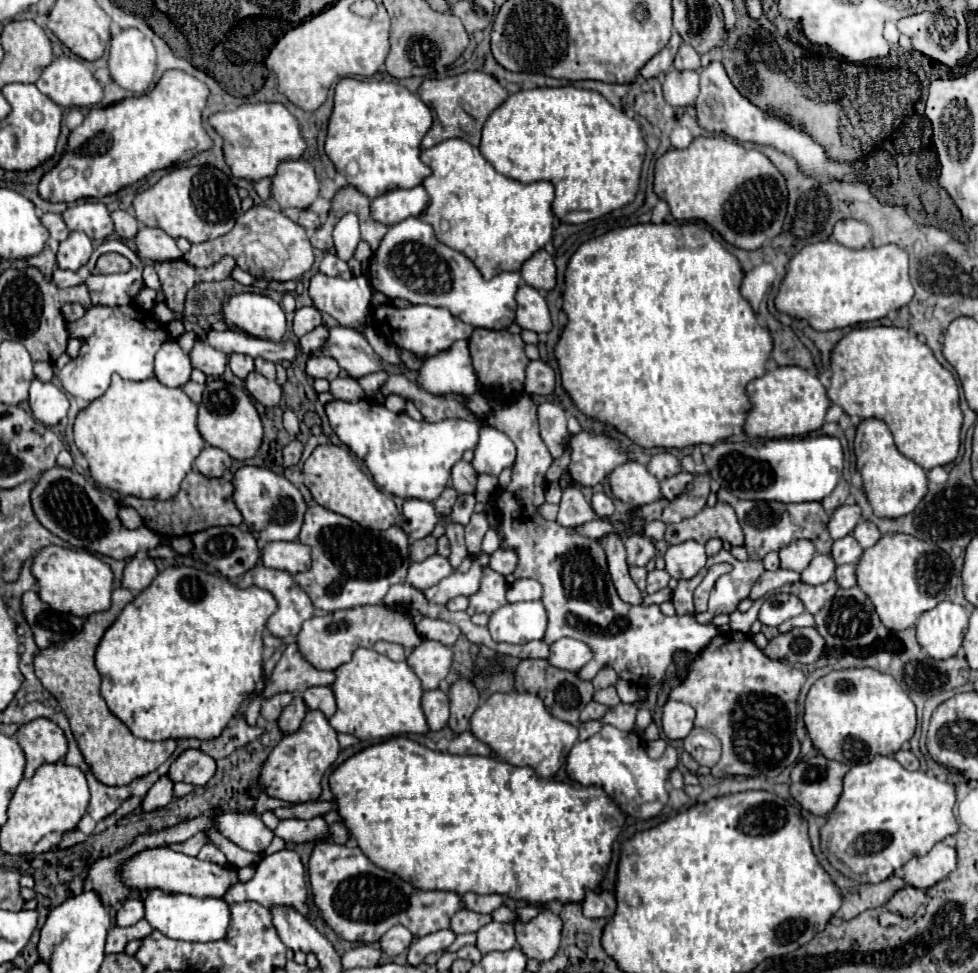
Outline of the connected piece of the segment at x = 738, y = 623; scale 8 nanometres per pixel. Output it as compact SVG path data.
M763 597L755 600L754 606L752 606L750 610L744 613L736 610L730 614L729 626L731 631L744 632L744 634L748 634L748 632L750 632L752 624L758 619L758 613L763 602L767 599L768 597Z

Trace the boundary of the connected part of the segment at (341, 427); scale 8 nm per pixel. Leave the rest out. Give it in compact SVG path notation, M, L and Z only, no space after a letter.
M360 400L326 404L326 414L338 438L368 466L374 482L398 498L418 498L434 502L448 484L452 466L464 450L474 450L480 424L464 418L440 422L416 422L406 412L390 412L384 404Z

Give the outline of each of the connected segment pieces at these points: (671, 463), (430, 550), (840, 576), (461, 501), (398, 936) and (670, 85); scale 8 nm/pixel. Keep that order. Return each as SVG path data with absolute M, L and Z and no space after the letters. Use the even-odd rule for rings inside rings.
M660 452L660 454L650 458L648 472L654 474L658 480L664 480L668 476L682 472L682 466L680 466L680 460L676 456L672 456L670 452Z
M426 536L426 538L422 538L422 540L412 542L412 546L410 546L410 558L412 558L414 562L422 562L422 560L426 560L428 556L434 556L434 554L436 554L436 548L438 548L436 538L434 538L434 536Z
M842 564L836 568L836 582L840 588L852 588L856 586L856 566L854 564Z
M460 496L452 508L452 520L466 526L470 522L470 516L474 512L474 506L476 506L476 498L474 496Z
M396 924L380 938L380 948L388 956L398 956L412 944L412 940L414 940L414 936L408 932L408 928L404 928L402 924Z
M670 70L664 74L664 100L672 106L690 106L698 96L700 70Z

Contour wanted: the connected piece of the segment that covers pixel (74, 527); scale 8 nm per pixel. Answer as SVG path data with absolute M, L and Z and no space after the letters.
M54 466L42 474L36 488L32 490L32 508L40 524L70 546L104 554L114 560L130 560L136 552L148 552L162 542L166 542L180 556L188 556L192 552L192 536L162 538L146 526L136 530L124 528L118 518L118 502L110 494L94 488L94 484L90 484L84 476L68 468Z

